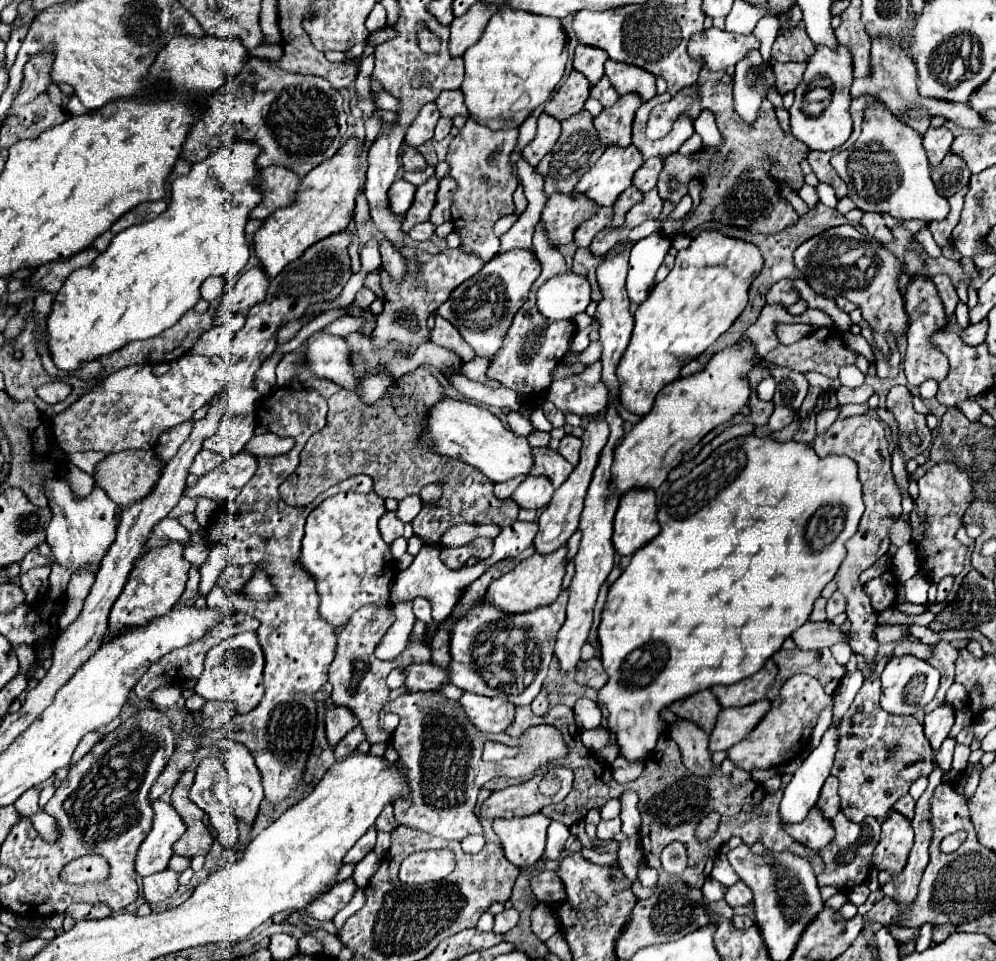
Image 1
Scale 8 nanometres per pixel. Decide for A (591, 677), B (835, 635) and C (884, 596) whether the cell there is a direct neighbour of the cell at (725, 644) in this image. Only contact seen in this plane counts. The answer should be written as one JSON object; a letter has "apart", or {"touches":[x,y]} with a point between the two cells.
{"A":{"touches":[606,673]},"B":{"touches":[798,627]},"C":"apart"}

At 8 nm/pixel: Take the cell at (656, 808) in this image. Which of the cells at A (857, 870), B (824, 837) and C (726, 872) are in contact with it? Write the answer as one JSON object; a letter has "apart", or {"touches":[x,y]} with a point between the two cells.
{"A":{"touches":[822,861]},"B":{"touches":[799,841]},"C":{"touches":[713,864]}}

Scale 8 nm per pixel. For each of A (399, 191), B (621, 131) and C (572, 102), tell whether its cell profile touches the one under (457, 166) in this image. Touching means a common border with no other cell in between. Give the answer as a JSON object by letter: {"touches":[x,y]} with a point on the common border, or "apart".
{"A":"apart","B":"apart","C":"apart"}

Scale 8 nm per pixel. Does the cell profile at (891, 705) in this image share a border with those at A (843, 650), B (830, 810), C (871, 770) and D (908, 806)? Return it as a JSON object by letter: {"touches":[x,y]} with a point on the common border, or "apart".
{"A":"apart","B":"apart","C":{"touches":[885,709]},"D":"apart"}

